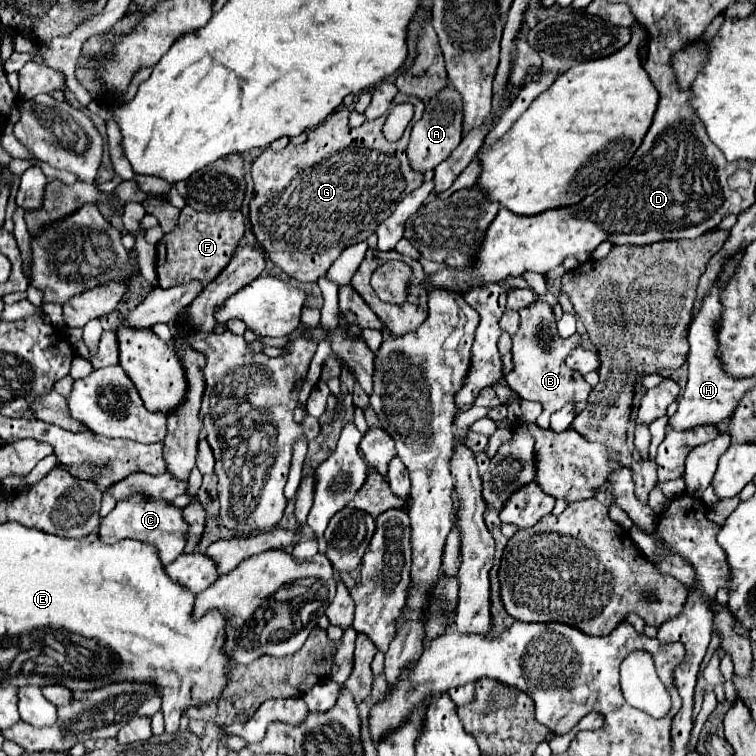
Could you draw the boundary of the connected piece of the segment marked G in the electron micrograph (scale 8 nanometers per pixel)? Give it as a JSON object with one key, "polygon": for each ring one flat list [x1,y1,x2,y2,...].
{"polygon":[[398,92,394,104,406,100,414,104,414,118,398,142,388,142,382,134,386,114,376,120,366,120,358,128,350,128,350,110,340,106,330,118,308,130,304,144,288,144,280,152,266,148,252,164,256,184,256,194,250,202,252,230,258,246,290,278,316,282,344,248,364,242,390,218,394,206,406,194,422,186,424,176,412,170,406,146,412,124,424,112,424,102]]}

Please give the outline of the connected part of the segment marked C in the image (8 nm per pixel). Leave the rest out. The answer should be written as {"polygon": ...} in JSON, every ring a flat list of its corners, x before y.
{"polygon":[[134,494,128,500,122,500,116,504,116,508,100,522,100,540,106,544,114,544,124,538,140,540,140,542,150,542,154,548,158,548,160,562,168,566,174,562,186,544,186,522,182,518,182,508,174,508,164,500,148,500,142,494]]}

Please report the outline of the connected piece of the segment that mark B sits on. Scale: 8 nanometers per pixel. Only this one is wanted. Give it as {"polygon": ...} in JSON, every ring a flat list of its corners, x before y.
{"polygon":[[534,302,528,308,520,310,520,330,518,334,512,336,512,356,514,356,514,370,506,374,508,386,522,398,522,400,536,400,542,404,542,416,534,420,536,426,547,428,542,424,542,418,550,418,556,410,560,410,564,404,572,402,576,410,580,412,586,406,590,386,584,382,584,378,576,372,570,370,564,360,570,354,572,348,580,344,580,336,574,334,566,340,558,338,556,334,556,322,554,322,554,312,546,302]]}

